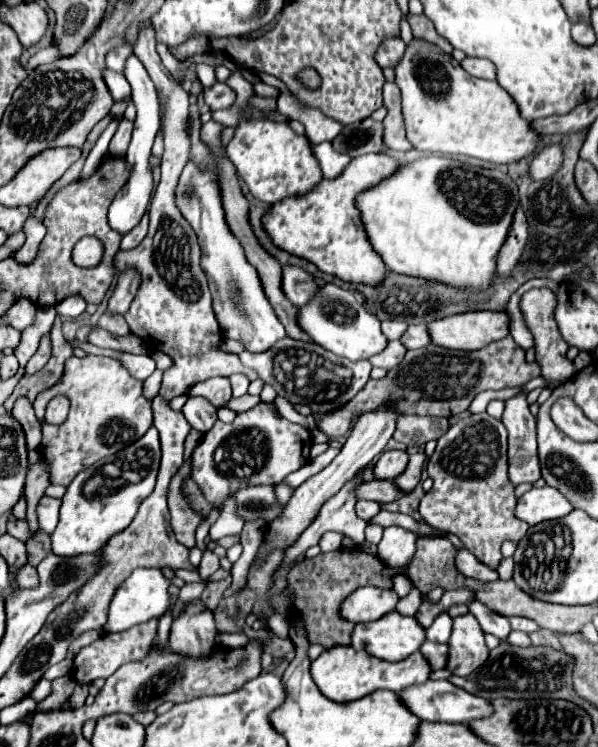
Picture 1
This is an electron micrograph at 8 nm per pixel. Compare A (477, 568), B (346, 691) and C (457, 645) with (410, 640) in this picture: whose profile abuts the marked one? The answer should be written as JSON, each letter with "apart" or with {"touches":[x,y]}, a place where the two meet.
{"A":"apart","B":{"touches":[380,658]},"C":"apart"}

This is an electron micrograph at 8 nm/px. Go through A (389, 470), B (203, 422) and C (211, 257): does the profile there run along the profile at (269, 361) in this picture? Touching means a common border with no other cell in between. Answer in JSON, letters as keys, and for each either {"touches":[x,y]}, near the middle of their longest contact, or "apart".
{"A":"apart","B":"apart","C":{"touches":[267,349]}}

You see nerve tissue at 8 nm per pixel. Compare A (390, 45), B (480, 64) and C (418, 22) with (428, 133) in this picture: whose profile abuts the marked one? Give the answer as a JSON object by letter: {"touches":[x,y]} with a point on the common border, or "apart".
{"A":{"touches":[402,57]},"B":{"touches":[473,75]},"C":{"touches":[434,45]}}

